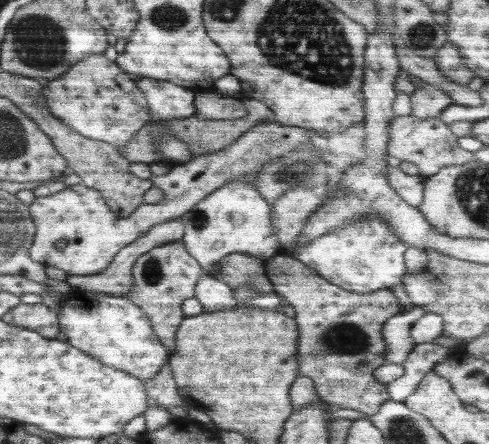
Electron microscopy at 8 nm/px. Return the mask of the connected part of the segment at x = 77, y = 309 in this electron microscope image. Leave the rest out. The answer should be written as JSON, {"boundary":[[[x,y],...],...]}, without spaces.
{"boundary":[[[73,290],[68,293],[66,305],[57,313],[60,331],[67,336],[66,341],[72,347],[143,382],[158,374],[162,364],[169,361],[168,351],[156,337],[150,317],[124,294]]]}

